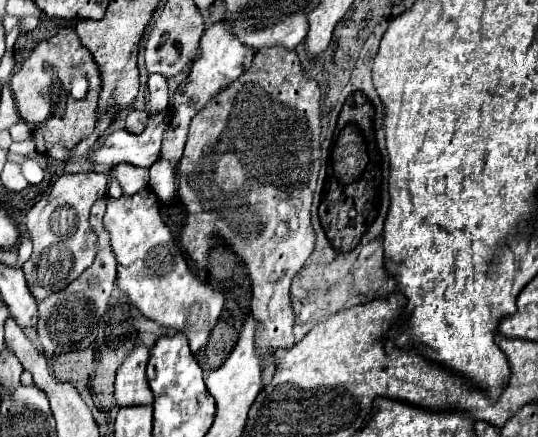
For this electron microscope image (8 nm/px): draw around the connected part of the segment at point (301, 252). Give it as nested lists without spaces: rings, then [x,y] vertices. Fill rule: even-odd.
[[[282,47],[260,49],[254,55],[254,61],[252,61],[250,69],[244,71],[244,75],[238,79],[238,83],[230,83],[230,87],[224,89],[220,95],[216,95],[190,123],[188,141],[186,141],[186,147],[184,147],[184,153],[182,153],[182,161],[180,161],[180,191],[178,191],[178,195],[180,195],[182,205],[188,211],[188,215],[184,219],[184,225],[182,225],[182,231],[180,231],[180,245],[188,253],[188,257],[194,261],[198,271],[206,271],[214,239],[224,239],[228,249],[232,253],[236,253],[246,263],[252,287],[251,314],[258,321],[256,347],[262,353],[272,351],[272,357],[270,357],[270,361],[266,365],[264,383],[268,383],[272,379],[274,369],[276,369],[274,351],[280,349],[280,347],[290,347],[290,345],[296,343],[296,339],[292,335],[294,313],[292,313],[292,303],[290,303],[290,281],[302,269],[304,261],[314,251],[316,237],[314,237],[314,229],[310,225],[310,205],[312,205],[312,195],[314,195],[314,187],[316,187],[316,179],[318,179],[318,169],[320,169],[320,89],[318,89],[316,81],[304,79],[304,73],[300,69],[300,61],[298,61],[296,51],[288,51],[288,49],[282,49]]]

